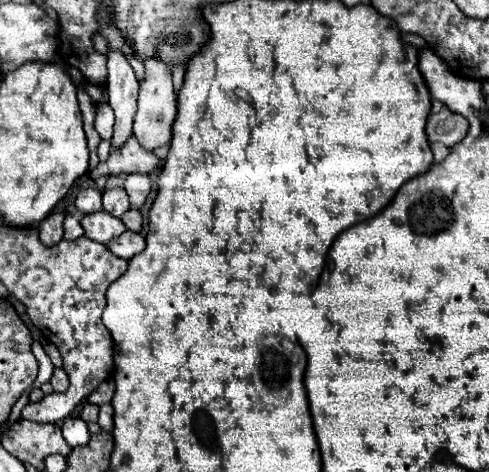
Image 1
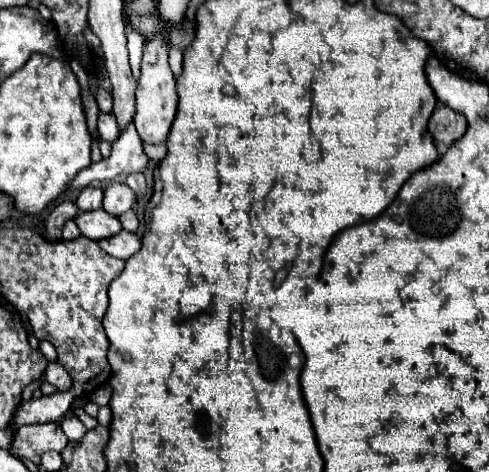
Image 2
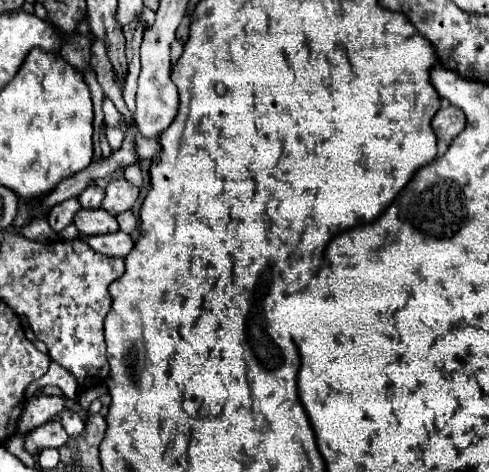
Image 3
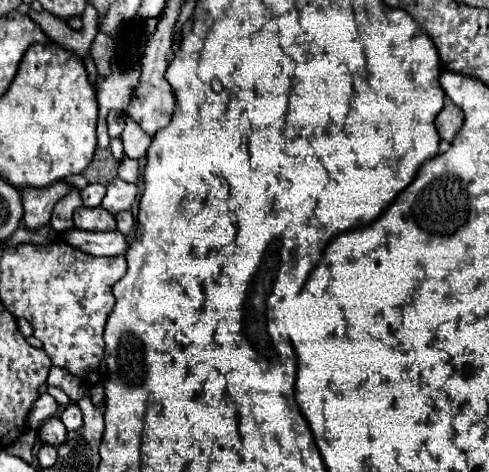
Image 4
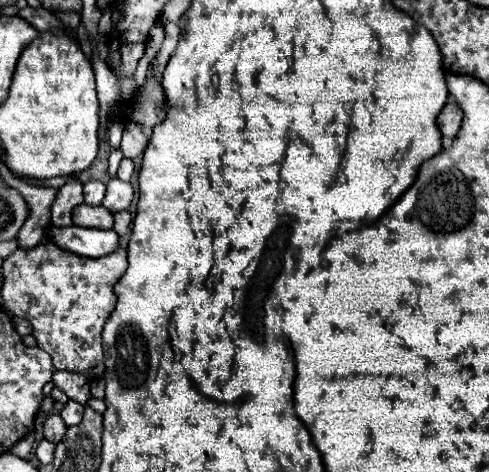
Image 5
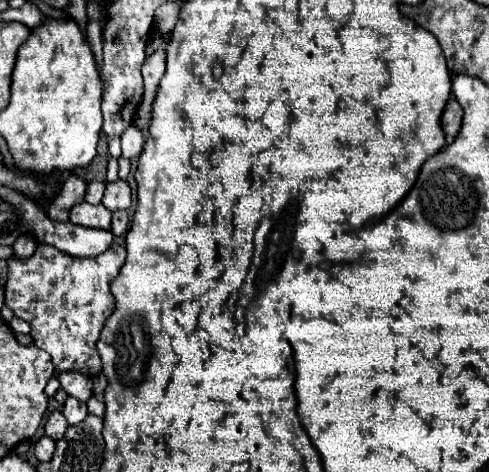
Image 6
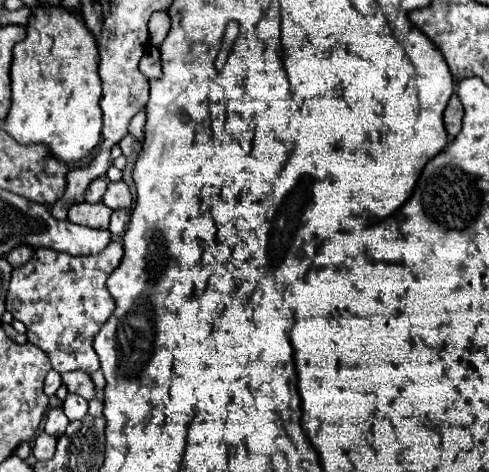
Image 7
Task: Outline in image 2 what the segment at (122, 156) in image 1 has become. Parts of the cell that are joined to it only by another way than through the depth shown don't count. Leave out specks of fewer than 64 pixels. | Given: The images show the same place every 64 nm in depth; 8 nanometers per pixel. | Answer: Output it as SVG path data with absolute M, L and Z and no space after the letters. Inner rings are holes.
M130 124L114 144L112 144L112 154L110 158L104 158L96 164L90 164L76 180L72 180L70 190L80 190L84 186L104 182L104 180L114 180L128 174L144 172L148 168L150 158L144 152L144 146L136 134L136 128Z

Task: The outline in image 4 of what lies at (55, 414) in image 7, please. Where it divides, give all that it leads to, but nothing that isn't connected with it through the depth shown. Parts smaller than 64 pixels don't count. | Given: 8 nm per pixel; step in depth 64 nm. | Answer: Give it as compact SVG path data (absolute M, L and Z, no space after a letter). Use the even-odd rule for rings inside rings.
M50 418L42 424L42 428L38 430L38 438L42 444L50 444L50 446L60 446L66 440L66 428L60 422L60 418Z

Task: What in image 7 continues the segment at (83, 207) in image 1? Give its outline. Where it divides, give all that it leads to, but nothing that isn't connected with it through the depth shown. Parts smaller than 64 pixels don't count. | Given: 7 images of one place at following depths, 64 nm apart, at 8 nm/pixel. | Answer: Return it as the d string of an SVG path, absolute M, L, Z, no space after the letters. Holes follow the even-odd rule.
M96 178L90 182L86 190L86 200L88 202L102 202L102 196L106 192L106 178Z

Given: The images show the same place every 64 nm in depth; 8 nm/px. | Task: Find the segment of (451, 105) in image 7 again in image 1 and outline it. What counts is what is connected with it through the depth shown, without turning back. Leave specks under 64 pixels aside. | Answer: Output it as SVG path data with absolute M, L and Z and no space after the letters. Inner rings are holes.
M442 106L438 114L432 114L426 124L426 136L430 142L442 142L444 146L452 148L460 140L464 140L468 132L468 120L450 108Z

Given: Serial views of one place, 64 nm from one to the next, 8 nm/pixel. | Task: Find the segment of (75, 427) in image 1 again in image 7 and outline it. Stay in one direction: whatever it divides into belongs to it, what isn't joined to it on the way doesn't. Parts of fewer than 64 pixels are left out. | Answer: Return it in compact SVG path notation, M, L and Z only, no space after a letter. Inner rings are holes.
M68 394L68 398L64 400L62 410L64 410L64 414L68 416L68 420L74 422L74 420L80 420L80 418L86 416L86 412L88 412L88 402L86 402L84 398L76 396L76 394Z

